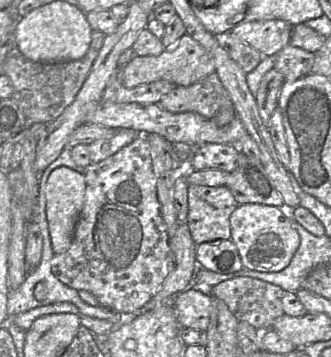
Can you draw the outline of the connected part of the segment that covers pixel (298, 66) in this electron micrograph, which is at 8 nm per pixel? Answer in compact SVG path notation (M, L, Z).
M288 44L276 54L274 68L282 73L285 81L293 82L301 77L310 74L314 60L315 53Z

